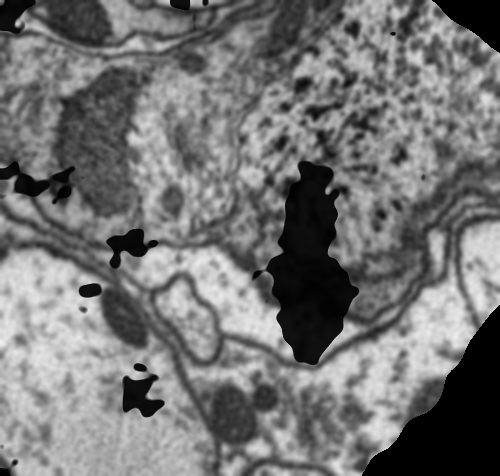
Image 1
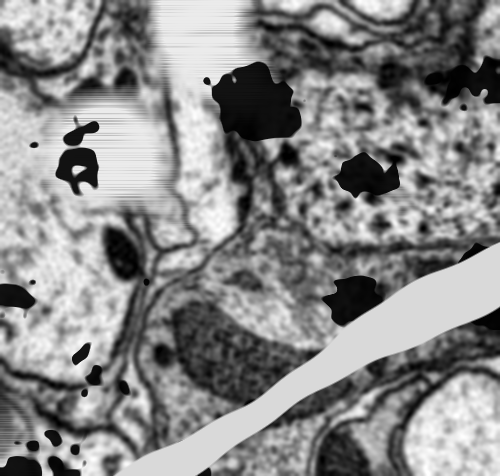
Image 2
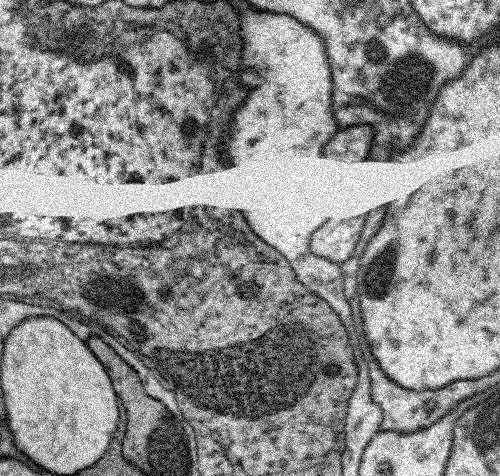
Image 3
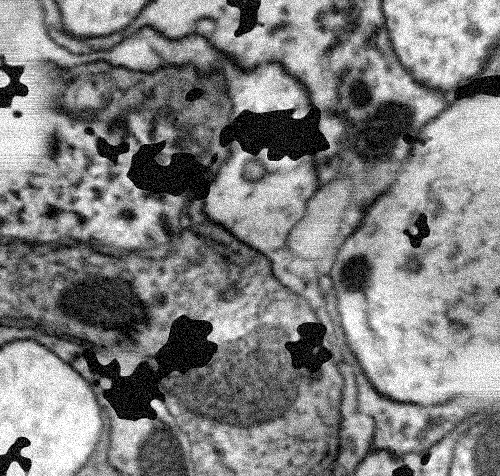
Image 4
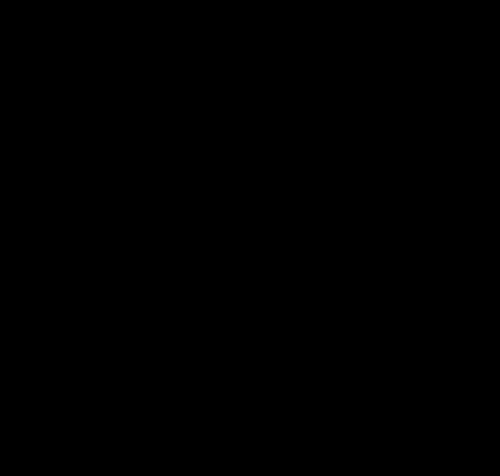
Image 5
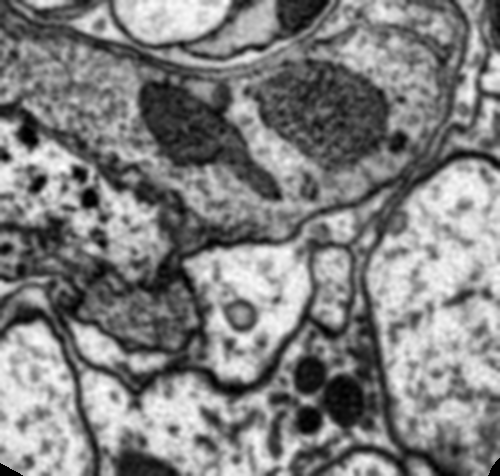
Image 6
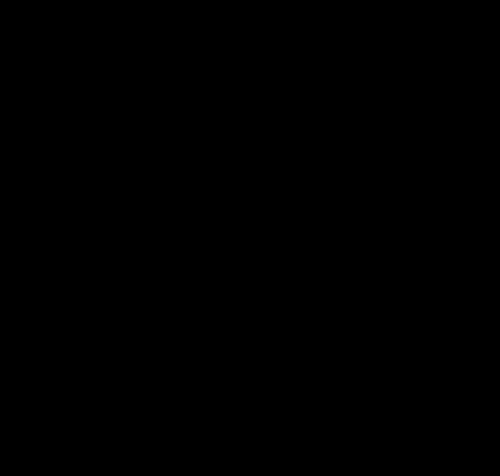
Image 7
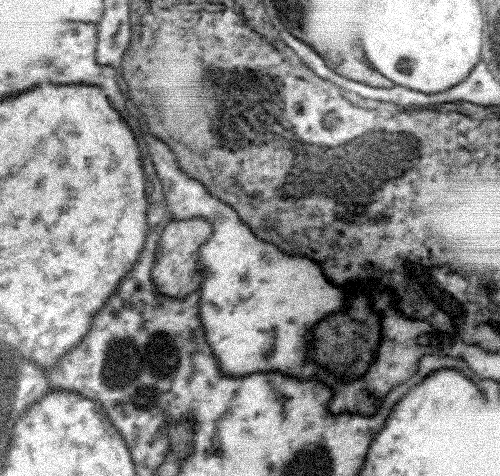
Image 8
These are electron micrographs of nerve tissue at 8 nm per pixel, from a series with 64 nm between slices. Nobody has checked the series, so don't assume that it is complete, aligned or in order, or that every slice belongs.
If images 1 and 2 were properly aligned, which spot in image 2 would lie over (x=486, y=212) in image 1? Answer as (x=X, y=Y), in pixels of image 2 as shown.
(x=412, y=3)

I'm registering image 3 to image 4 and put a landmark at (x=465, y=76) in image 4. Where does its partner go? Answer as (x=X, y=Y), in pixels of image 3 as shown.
(x=484, y=35)

